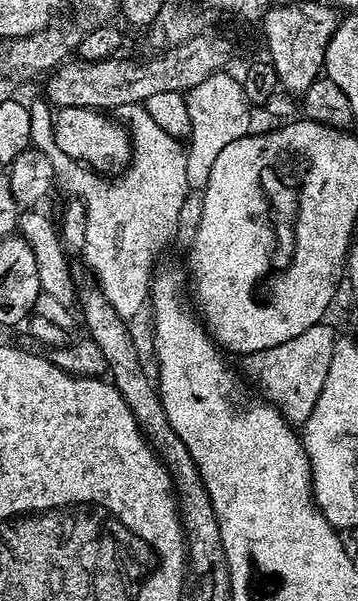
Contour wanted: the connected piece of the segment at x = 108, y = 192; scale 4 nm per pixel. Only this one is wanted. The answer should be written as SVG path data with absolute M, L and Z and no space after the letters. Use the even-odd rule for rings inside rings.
M38 97L29 102L29 117L31 118L31 146L38 149L51 161L54 171L55 184L68 195L75 195L84 200L86 210L87 232L84 233L84 245L81 250L86 255L86 263L95 271L96 282L102 288L104 297L116 309L121 319L133 320L138 310L145 308L150 295L150 281L155 274L154 258L170 243L170 238L178 231L178 218L182 215L182 206L186 203L186 194L191 190L188 185L187 148L183 140L168 137L164 129L149 115L148 109L141 103L120 105L116 109L116 119L130 136L130 164L110 182L107 176L88 168L86 164L71 159L56 145L54 135L54 111L45 98Z

